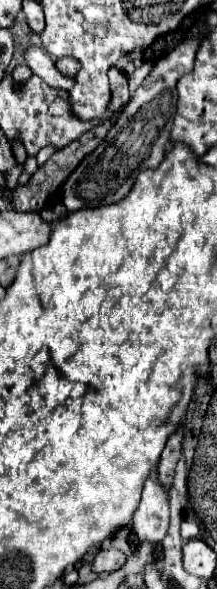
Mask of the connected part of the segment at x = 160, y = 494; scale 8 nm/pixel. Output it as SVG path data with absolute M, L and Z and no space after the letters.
M150 478L144 484L140 506L134 514L132 528L140 542L160 544L168 530L168 492L158 484L156 478Z

